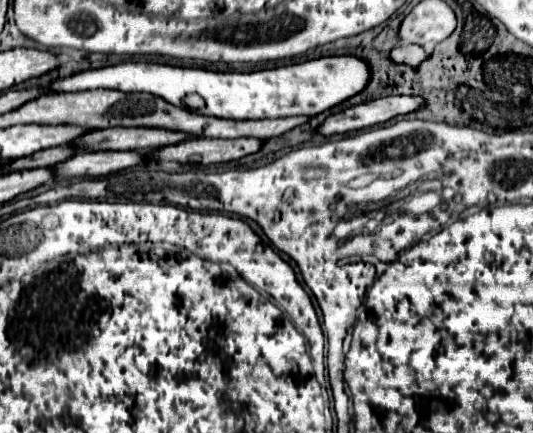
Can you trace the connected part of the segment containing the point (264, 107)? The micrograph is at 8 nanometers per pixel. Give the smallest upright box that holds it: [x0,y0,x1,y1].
[52,56,370,120]

